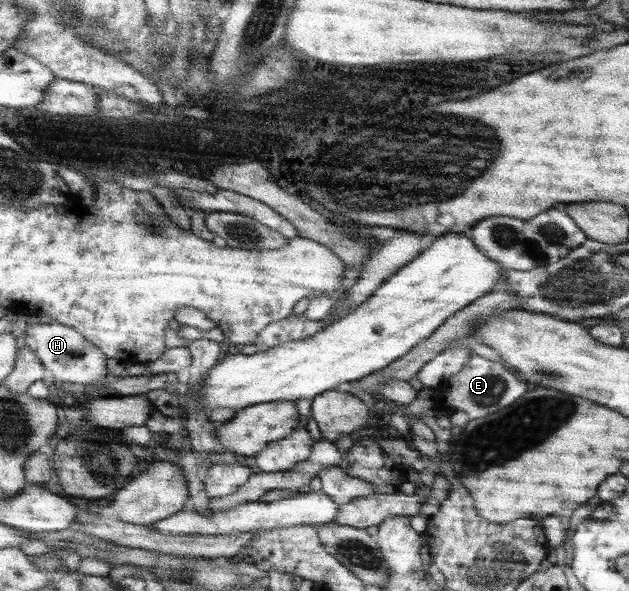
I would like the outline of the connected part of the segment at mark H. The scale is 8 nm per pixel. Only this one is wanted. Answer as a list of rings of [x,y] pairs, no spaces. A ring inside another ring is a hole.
[[[54,321],[50,324],[30,326],[25,334],[25,346],[33,350],[46,370],[50,371],[59,383],[86,385],[103,381],[110,374],[107,371],[108,357],[96,345],[88,342],[77,329]]]

